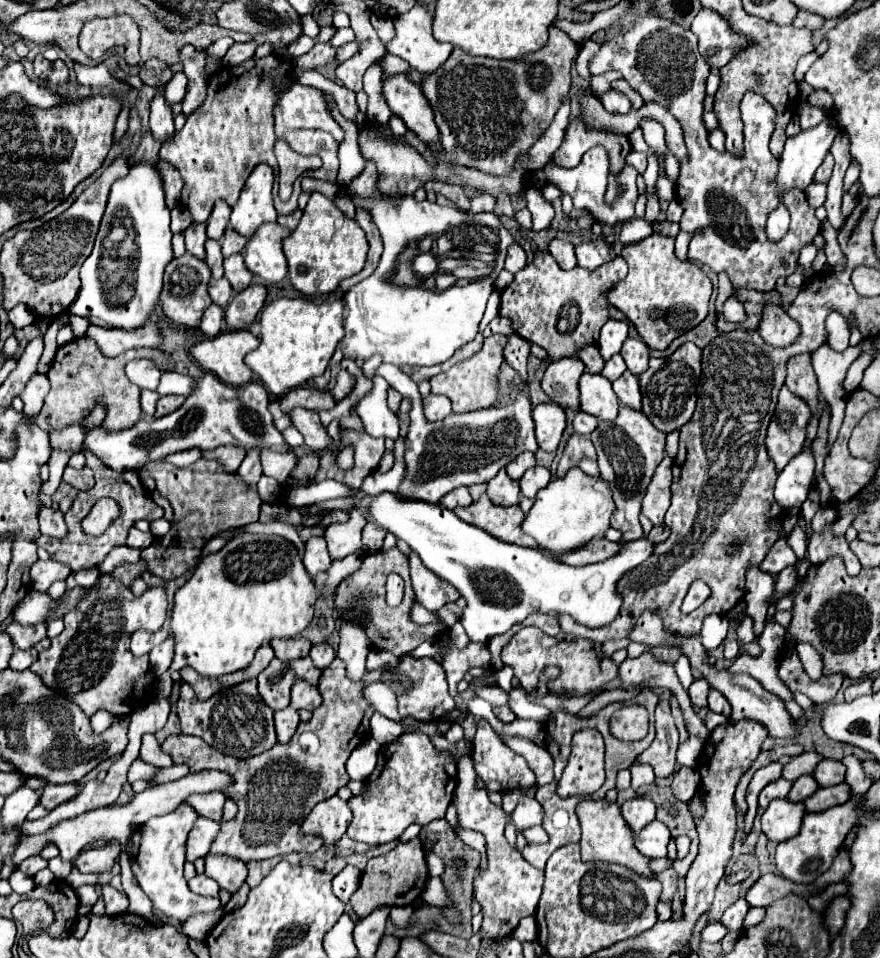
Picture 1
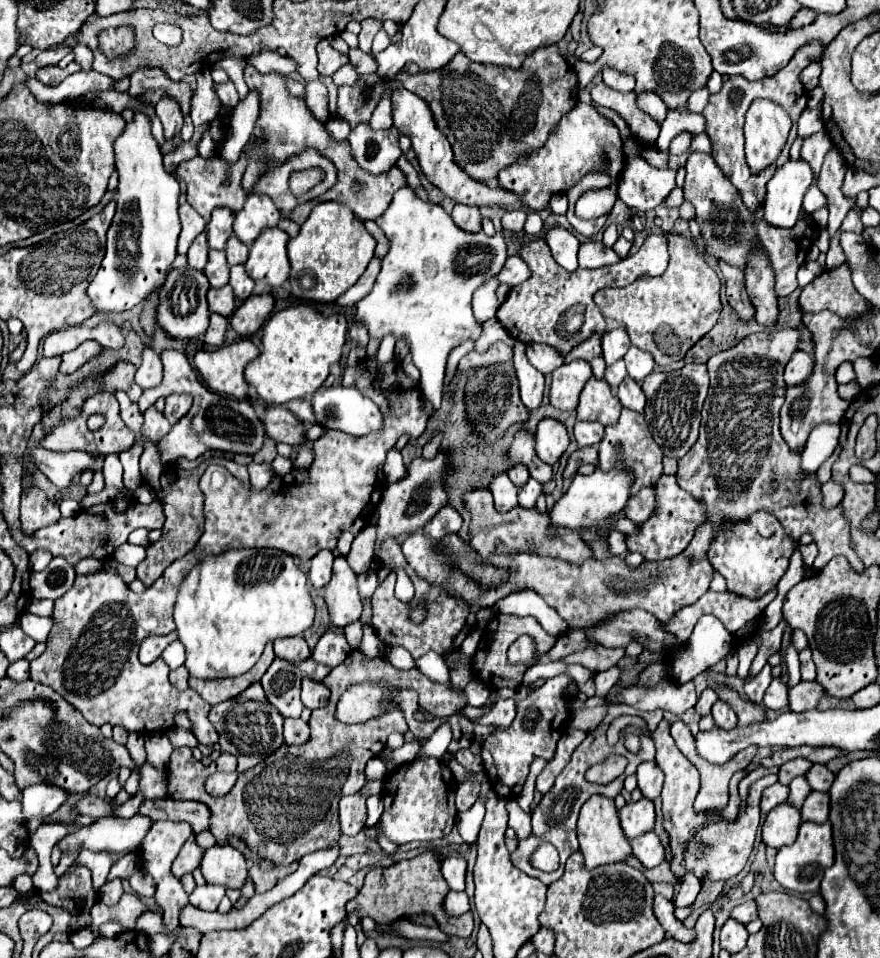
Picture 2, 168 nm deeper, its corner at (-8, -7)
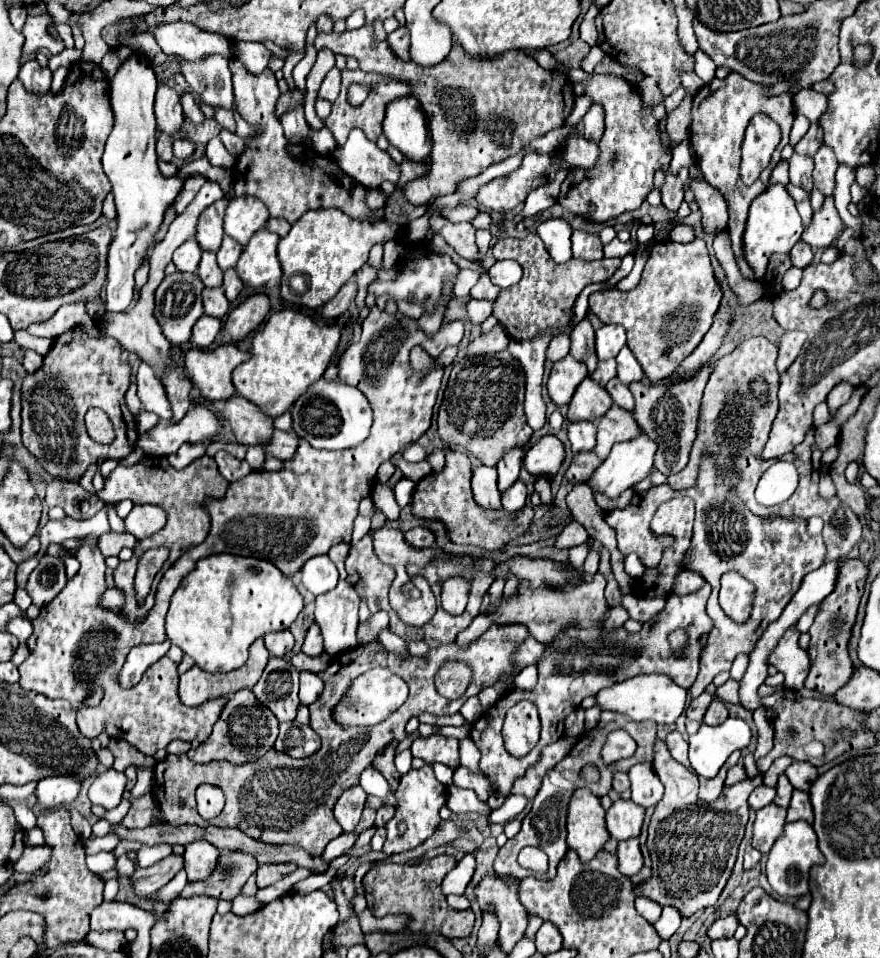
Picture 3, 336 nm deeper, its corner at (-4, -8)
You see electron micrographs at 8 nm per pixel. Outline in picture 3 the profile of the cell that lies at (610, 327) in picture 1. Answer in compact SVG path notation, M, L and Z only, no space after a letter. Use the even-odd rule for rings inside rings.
M601 326L599 330L595 330L595 348L599 360L615 358L623 346L625 346L623 326Z

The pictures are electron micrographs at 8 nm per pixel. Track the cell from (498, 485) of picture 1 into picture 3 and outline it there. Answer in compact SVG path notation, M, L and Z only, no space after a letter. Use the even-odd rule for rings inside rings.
M479 466L473 472L473 496L483 508L501 508L501 492L497 488L497 470Z

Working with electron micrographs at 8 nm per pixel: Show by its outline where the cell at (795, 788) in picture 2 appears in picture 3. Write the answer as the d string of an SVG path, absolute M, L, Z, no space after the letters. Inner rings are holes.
M783 774L783 776L779 776L775 790L777 790L777 794L775 794L775 800L773 800L773 804L781 806L781 808L787 808L787 806L789 806L789 800L791 800L793 786L789 784L789 780L787 780L787 776L785 776L785 774Z

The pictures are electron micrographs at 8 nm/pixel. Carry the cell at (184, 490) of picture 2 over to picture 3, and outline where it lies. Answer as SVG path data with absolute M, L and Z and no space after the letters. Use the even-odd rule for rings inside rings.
M147 456L143 458L141 462L133 464L133 466L117 466L115 472L105 480L105 488L101 492L97 492L97 496L103 500L103 502L111 502L111 504L117 504L125 498L131 498L133 504L153 504L153 506L159 506L167 512L167 524L165 528L161 528L159 532L139 540L133 548L133 558L127 560L127 562L119 562L119 566L113 570L113 578L115 578L115 586L119 590L123 590L125 594L125 602L123 606L119 608L119 612L131 622L131 624L139 624L147 612L153 608L155 604L155 592L157 592L157 584L159 584L159 576L163 572L167 572L175 560L191 546L197 546L201 544L207 534L209 534L209 528L211 528L211 518L205 510L205 500L209 498L219 498L223 496L223 492L227 490L229 482L219 474L217 470L217 464L213 458L209 456L201 456L197 460L193 460L187 468L183 470L175 470L165 458L153 458L153 456ZM157 546L167 546L171 550L169 554L169 560L163 564L161 568L161 574L155 576L153 580L153 588L143 604L137 606L135 602L135 594L133 594L133 576L135 576L135 570L137 570L137 562L139 558L143 556L143 552L147 552L149 548L157 548Z

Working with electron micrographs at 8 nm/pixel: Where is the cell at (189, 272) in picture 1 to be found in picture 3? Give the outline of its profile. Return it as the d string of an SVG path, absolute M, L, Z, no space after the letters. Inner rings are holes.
M173 272L165 276L165 280L159 284L155 290L155 318L159 326L163 328L165 338L171 344L183 344L191 338L191 328L199 316L203 316L203 304L201 304L201 290L203 282L199 276L193 274L183 274L183 272Z

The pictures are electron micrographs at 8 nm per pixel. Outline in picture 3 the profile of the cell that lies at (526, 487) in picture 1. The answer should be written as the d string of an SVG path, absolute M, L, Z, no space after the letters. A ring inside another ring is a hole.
M517 480L511 488L501 492L501 506L507 512L521 510L525 506L525 500L527 500L527 488L525 488L523 480Z

